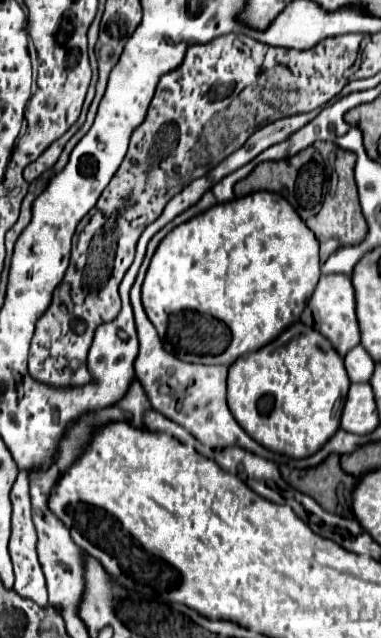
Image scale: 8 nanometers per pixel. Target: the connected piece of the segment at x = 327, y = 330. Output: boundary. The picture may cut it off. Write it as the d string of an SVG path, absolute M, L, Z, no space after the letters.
M321 275L309 303L307 313L301 317L305 323L311 323L321 335L325 335L339 355L345 355L349 349L359 345L359 327L355 317L355 291L349 275Z

